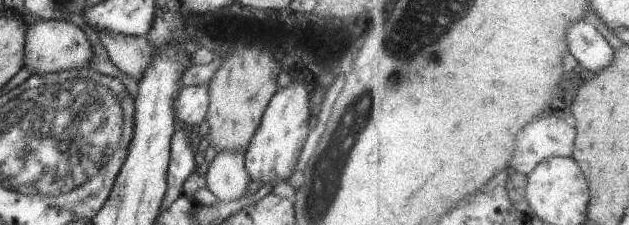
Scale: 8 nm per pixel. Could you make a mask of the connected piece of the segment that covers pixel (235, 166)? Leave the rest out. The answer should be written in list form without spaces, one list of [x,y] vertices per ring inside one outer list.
[[[217,151],[204,173],[206,188],[218,201],[234,201],[245,193],[250,178],[244,167],[243,151]]]

